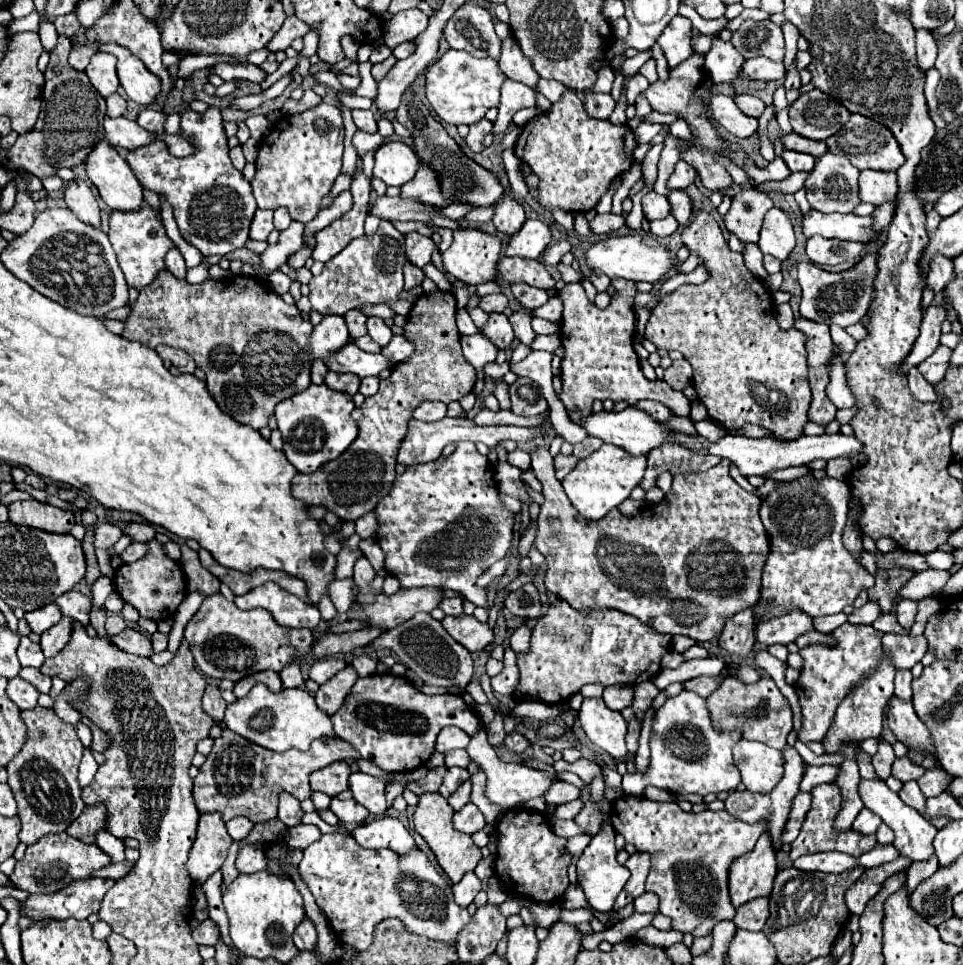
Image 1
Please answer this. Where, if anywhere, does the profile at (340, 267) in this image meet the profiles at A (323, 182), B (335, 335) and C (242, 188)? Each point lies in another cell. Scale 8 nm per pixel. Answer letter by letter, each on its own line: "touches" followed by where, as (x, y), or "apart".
A: apart
B: touches (333, 313)
C: apart

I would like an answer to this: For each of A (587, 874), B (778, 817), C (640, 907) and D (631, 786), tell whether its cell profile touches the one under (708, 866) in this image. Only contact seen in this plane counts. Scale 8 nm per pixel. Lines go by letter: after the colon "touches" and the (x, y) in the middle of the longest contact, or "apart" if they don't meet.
A: touches (612, 826)
B: touches (747, 821)
C: touches (656, 897)
D: touches (632, 795)

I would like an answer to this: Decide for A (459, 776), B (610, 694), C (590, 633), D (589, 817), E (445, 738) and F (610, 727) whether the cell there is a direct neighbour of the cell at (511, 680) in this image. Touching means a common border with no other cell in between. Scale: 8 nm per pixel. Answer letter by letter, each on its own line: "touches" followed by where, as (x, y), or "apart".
A: apart
B: apart
C: touches (519, 675)
D: apart
E: apart
F: apart

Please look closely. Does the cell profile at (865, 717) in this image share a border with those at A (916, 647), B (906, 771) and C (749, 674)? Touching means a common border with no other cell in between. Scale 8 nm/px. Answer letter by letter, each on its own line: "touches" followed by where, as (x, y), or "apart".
A: touches (891, 660)
B: apart
C: apart

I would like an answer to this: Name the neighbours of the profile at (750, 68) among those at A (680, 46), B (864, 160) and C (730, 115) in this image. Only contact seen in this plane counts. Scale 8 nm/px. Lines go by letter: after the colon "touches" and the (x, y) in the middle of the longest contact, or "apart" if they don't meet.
A: apart
B: apart
C: apart

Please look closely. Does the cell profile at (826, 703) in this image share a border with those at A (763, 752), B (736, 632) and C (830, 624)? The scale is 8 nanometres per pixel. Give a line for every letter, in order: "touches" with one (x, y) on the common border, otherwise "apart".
A: apart
B: apart
C: touches (838, 626)

